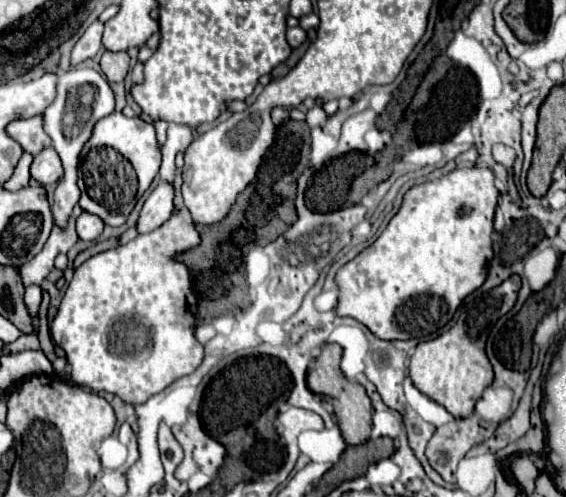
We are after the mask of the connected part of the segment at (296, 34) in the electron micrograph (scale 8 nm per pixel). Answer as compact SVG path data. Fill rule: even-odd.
M292 27L286 31L286 41L292 49L296 49L304 39L306 39L306 31L302 27Z

